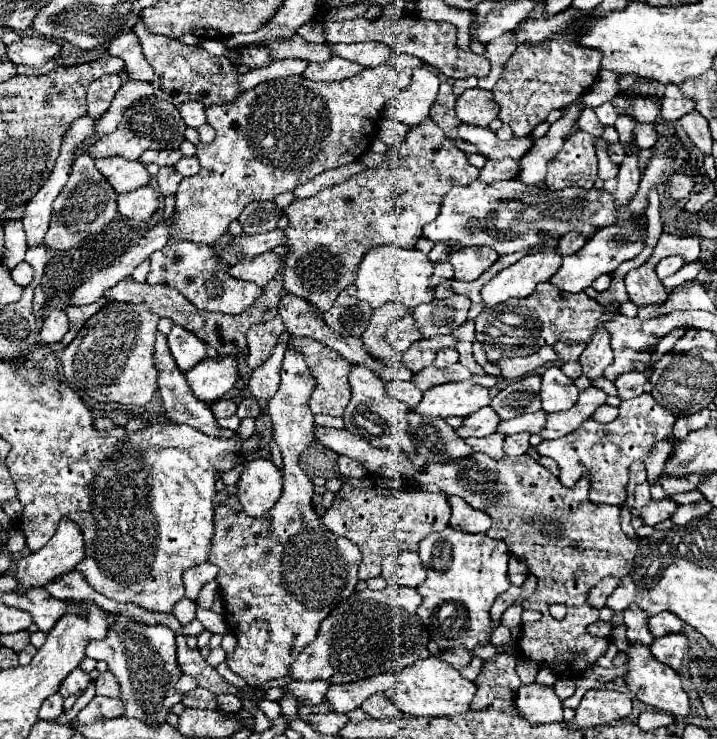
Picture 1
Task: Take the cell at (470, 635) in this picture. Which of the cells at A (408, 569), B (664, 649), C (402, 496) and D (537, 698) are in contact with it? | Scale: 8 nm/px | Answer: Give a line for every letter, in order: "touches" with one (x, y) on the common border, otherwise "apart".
A: touches (423, 567)
B: apart
C: touches (429, 534)
D: apart

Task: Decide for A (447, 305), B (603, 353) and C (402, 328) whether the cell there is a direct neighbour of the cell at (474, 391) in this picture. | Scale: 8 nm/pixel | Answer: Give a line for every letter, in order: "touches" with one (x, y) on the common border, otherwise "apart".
A: apart
B: apart
C: apart

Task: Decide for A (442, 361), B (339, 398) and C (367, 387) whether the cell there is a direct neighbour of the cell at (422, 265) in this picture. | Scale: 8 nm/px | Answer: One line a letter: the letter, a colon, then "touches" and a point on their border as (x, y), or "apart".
A: apart
B: apart
C: apart

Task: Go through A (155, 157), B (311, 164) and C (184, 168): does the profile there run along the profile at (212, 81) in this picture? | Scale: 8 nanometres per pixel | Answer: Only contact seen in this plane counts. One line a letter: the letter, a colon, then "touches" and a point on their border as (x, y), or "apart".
A: apart
B: touches (225, 104)
C: apart

